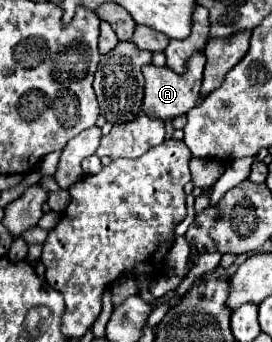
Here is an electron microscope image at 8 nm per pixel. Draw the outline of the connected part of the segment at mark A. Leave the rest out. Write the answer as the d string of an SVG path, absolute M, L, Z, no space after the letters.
M195 52L189 58L189 64L185 66L183 74L175 74L167 66L155 66L155 64L145 64L143 76L145 76L145 96L143 96L143 106L141 112L151 118L161 118L161 120L171 120L175 116L181 116L189 112L199 100L201 100L201 80L203 80L203 68L205 68L205 54Z

